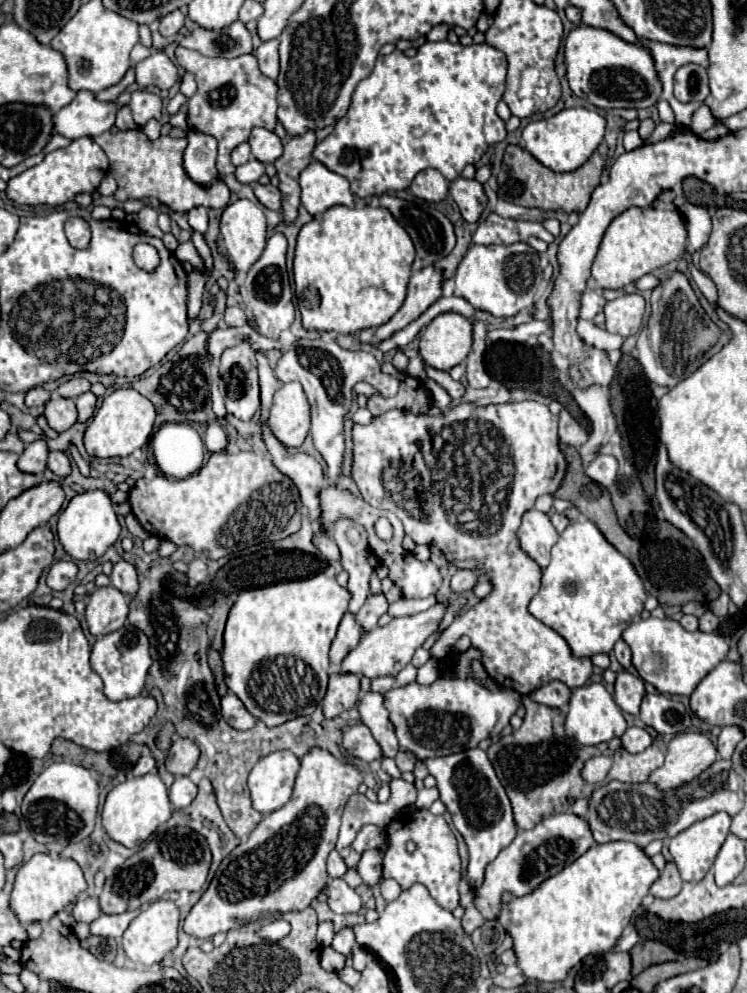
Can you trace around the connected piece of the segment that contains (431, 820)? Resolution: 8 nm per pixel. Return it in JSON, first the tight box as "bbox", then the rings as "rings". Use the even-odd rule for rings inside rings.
{"bbox":[383,810,461,910],"rings":[[[417,810],[409,818],[395,818],[387,826],[387,842],[389,848],[385,850],[383,858],[383,878],[395,878],[403,890],[419,882],[431,892],[441,908],[455,910],[459,906],[457,884],[461,878],[461,858],[457,850],[457,838],[443,816],[435,816],[429,810]],[[409,840],[417,844],[417,850],[413,854],[405,850],[405,844]]]}

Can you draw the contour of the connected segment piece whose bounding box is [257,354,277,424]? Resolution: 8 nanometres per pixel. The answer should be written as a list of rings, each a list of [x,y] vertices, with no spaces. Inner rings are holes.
[[[257,354],[257,362],[259,362],[259,386],[261,386],[261,420],[265,424],[269,406],[271,406],[271,398],[277,390],[277,378],[275,378],[273,370],[269,368],[269,362],[263,354]]]

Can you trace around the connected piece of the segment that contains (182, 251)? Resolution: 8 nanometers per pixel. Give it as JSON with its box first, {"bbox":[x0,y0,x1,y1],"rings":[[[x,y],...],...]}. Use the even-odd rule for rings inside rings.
{"bbox":[175,242,203,270],"rings":[[[185,242],[185,244],[181,244],[181,246],[175,250],[175,256],[177,256],[181,262],[191,262],[193,268],[199,268],[199,270],[203,268],[203,260],[199,258],[199,254],[197,254],[193,242]]]}

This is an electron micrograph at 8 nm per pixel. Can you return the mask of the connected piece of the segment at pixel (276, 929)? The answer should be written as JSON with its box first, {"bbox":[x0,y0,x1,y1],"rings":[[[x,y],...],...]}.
{"bbox":[259,918,289,940],"rings":[[[277,918],[277,920],[273,920],[271,924],[267,924],[267,926],[263,926],[261,930],[259,930],[259,936],[263,936],[263,938],[269,938],[269,940],[281,940],[281,938],[285,938],[287,934],[289,934],[289,924],[283,920],[283,918]]]}

